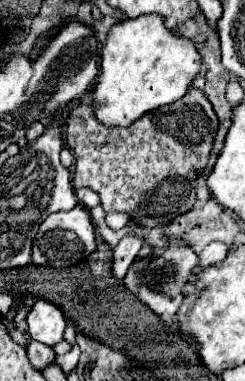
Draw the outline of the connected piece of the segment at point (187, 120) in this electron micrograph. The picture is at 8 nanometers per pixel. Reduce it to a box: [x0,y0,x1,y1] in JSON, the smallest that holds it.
[66,87,218,227]

